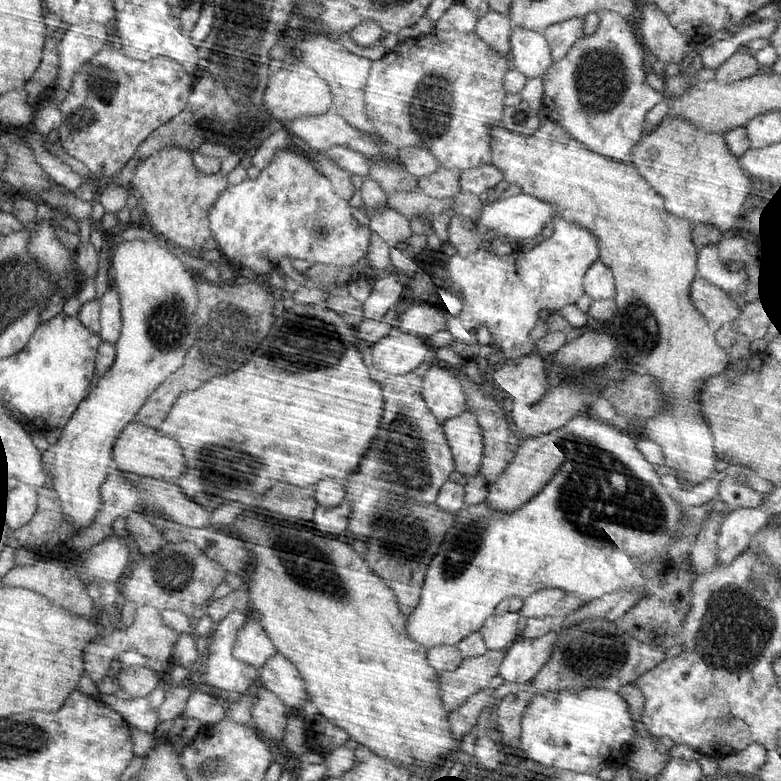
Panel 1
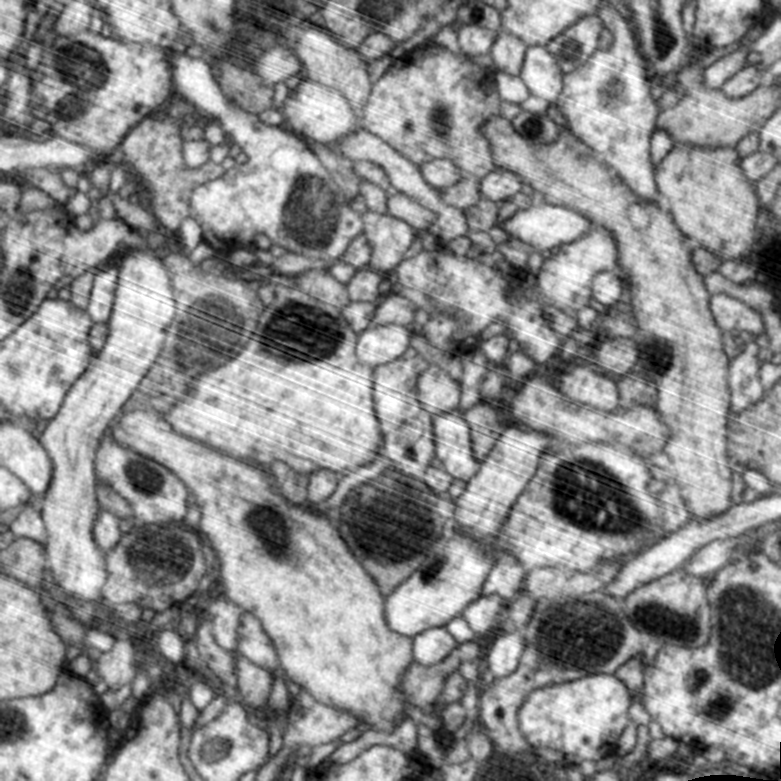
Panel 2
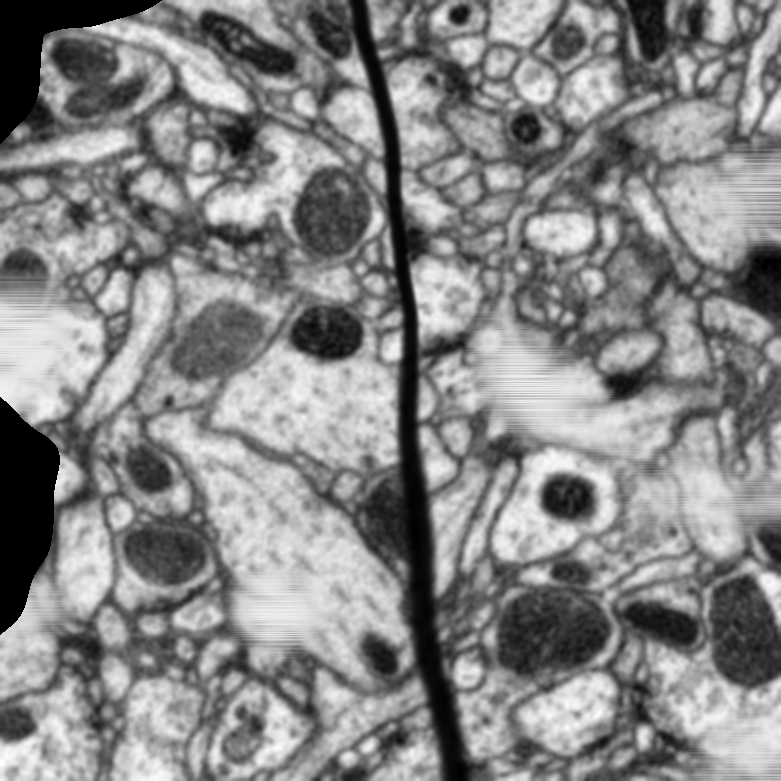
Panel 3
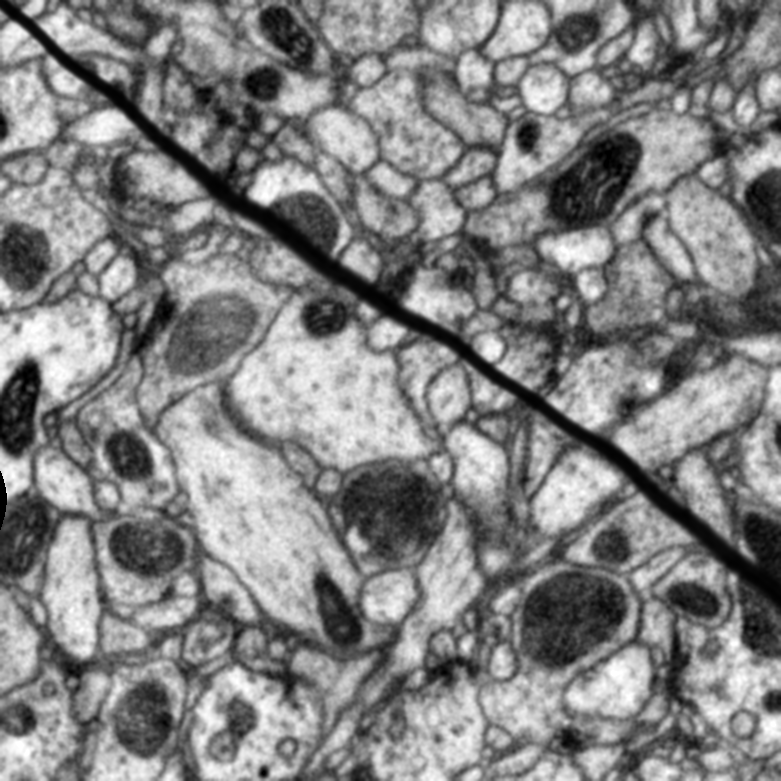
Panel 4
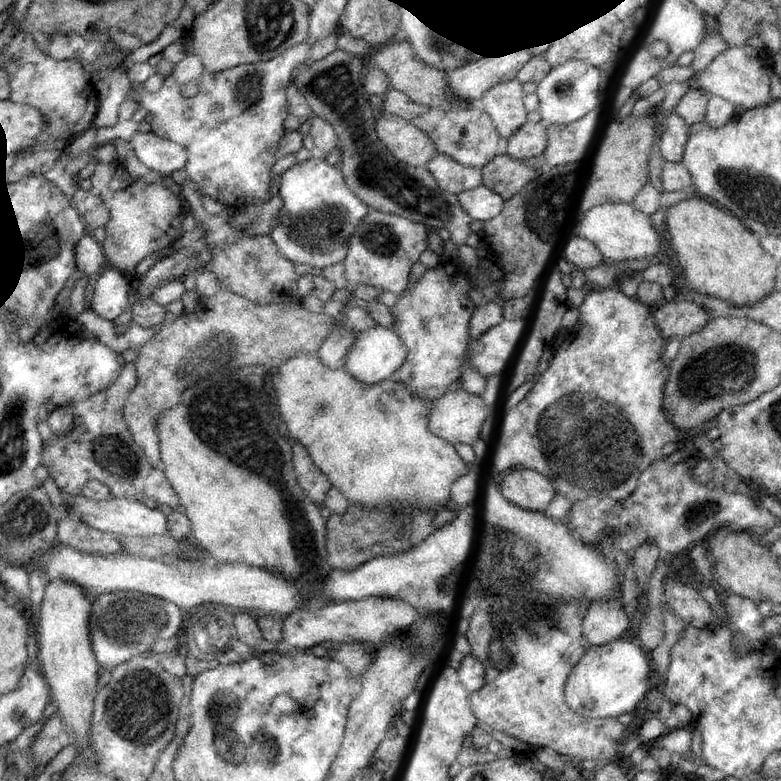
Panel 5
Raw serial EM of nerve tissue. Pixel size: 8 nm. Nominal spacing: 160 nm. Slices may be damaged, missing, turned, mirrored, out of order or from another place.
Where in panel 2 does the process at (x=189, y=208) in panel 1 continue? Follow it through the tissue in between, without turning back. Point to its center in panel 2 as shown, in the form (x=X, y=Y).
(x=155, y=153)

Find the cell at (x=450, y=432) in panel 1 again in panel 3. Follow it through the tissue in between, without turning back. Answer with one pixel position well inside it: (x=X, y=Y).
(x=434, y=469)

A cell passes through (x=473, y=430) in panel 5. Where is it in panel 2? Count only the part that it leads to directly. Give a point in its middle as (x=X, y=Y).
(x=440, y=393)

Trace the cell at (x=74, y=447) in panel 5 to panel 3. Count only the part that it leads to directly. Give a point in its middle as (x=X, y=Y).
(x=154, y=480)

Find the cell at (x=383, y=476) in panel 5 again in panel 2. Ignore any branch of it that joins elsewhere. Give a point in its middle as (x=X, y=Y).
(x=298, y=395)

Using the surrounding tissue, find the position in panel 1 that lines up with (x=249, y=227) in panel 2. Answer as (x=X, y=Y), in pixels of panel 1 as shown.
(x=259, y=239)

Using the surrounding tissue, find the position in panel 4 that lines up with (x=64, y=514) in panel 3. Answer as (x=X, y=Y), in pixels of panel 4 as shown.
(x=56, y=510)

